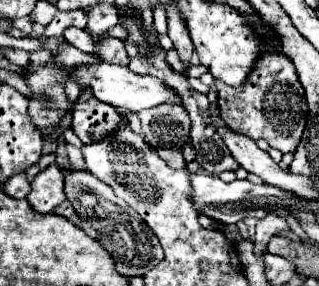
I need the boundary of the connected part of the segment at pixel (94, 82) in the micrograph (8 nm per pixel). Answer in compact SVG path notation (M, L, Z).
M107 62L79 64L79 66L65 68L65 72L67 72L67 78L73 78L79 84L81 92L91 88L91 94L97 100L109 102L111 106L117 106L123 112L139 112L143 108L153 108L153 106L159 106L163 102L169 102L169 104L179 102L181 104L181 98L175 92L171 92L163 82L157 82L157 78L133 74L127 66L115 66L115 64L107 64Z

